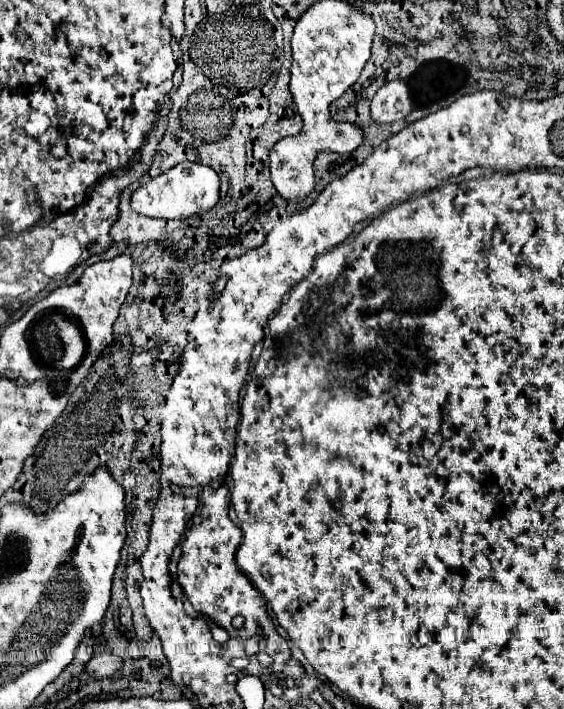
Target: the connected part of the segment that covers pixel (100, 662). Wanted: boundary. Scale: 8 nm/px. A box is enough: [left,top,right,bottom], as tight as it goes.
[87,652,121,678]

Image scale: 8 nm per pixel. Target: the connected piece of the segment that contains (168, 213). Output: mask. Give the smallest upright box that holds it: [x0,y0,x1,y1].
[131,162,219,220]

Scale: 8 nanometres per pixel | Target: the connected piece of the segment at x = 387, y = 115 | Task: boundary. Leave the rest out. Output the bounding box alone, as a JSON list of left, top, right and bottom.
[371,80,413,124]

